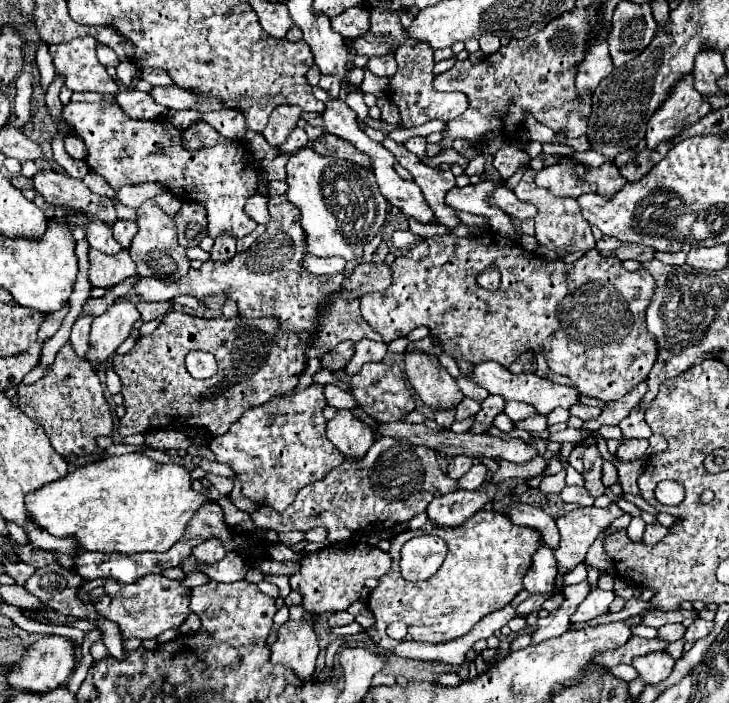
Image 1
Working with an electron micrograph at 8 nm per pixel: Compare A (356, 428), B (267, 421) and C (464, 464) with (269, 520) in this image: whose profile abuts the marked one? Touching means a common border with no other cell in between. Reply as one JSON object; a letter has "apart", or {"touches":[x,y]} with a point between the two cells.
{"A":{"touches":[366,452]},"B":{"touches":[300,490]},"C":{"touches":[451,477]}}

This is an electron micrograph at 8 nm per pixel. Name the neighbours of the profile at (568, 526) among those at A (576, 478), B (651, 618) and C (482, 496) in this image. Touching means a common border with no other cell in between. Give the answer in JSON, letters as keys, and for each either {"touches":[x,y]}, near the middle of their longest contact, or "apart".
{"A":"apart","B":"apart","C":"apart"}

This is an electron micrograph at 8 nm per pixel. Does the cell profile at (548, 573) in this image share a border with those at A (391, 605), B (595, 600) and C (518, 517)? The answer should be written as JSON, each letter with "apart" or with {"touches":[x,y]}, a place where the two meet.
{"A":{"touches":[530,564]},"B":"apart","C":{"touches":[548,545]}}

